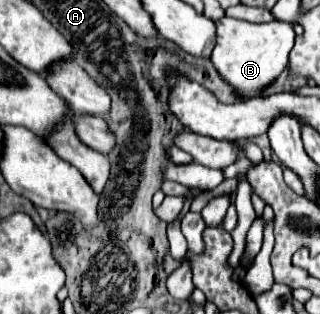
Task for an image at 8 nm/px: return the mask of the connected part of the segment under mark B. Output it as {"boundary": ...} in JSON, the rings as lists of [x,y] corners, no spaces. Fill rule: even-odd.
{"boundary":[[[220,17],[216,25],[216,45],[212,51],[212,61],[218,73],[236,89],[240,97],[256,97],[264,91],[286,67],[290,49],[294,47],[292,23],[248,23],[232,17]]]}

